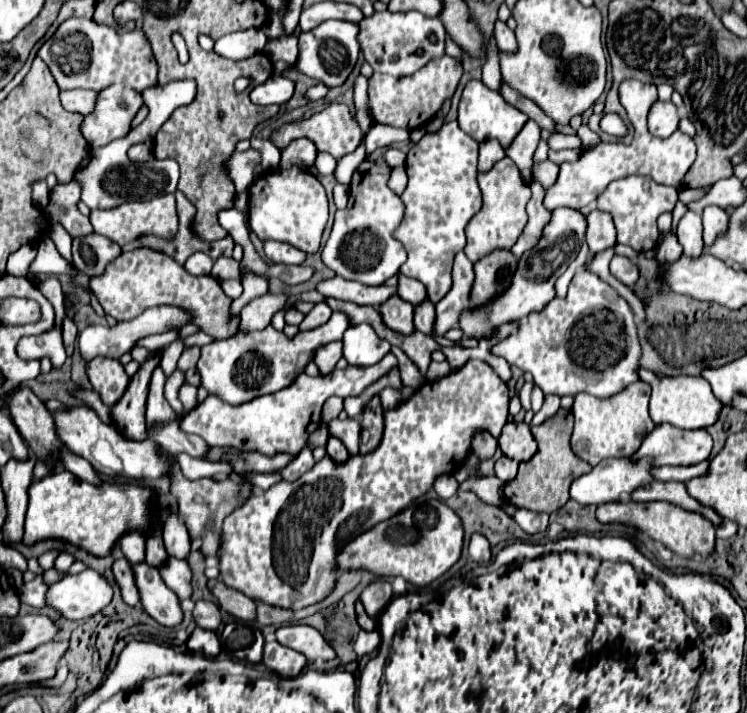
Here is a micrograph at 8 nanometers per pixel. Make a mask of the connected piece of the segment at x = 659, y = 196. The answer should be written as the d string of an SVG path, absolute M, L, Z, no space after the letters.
M630 176L622 180L614 180L596 200L598 210L610 212L614 218L614 226L618 232L618 242L632 246L638 252L648 252L658 244L658 216L674 210L674 202L678 202L678 190L674 186L664 186L654 182L650 176Z

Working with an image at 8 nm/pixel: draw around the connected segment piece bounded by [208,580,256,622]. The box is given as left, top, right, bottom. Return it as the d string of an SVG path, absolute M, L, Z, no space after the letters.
M208 580L208 588L216 596L220 608L226 610L228 614L232 614L234 618L246 620L246 622L256 618L256 604L254 604L254 600L250 600L242 592L236 592L236 590L224 586L220 580Z

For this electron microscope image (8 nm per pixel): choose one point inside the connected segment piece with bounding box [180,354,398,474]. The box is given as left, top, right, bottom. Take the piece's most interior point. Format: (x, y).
(278, 423)

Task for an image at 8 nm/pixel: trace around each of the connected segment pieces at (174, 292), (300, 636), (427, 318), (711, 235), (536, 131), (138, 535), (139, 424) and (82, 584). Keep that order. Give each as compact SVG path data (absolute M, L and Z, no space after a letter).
M134 250L134 252L122 252L118 260L114 260L112 264L108 264L108 272L104 276L96 276L90 280L90 288L94 292L94 296L98 298L98 302L102 304L102 308L110 314L114 312L114 316L118 320L128 320L128 312L130 312L130 304L132 304L132 318L140 316L146 308L154 308L154 306L176 306L182 310L190 310L194 316L188 324L194 324L198 330L206 332L208 336L216 338L216 340L226 340L230 336L234 336L238 332L240 326L240 316L232 314L232 298L228 298L220 286L220 282L212 276L192 276L188 274L184 268L180 268L180 264L176 264L174 260L168 260L168 256L160 256L158 252L148 252L148 250Z
M304 624L284 626L284 628L276 630L276 638L280 644L304 654L308 658L308 662L314 662L318 658L322 658L322 660L336 658L332 646L312 626L304 626Z
M432 302L416 308L416 328L420 332L424 332L426 336L434 336L434 322L436 322L436 310Z
M718 206L704 208L702 220L704 220L704 244L708 246L712 246L718 240L718 236L728 232L728 214Z
M528 120L524 130L516 136L516 142L512 142L512 148L506 152L516 162L520 172L532 168L532 156L538 148L538 142L540 142L540 128L534 120Z
M132 530L120 538L122 554L128 558L130 564L138 564L144 560L144 532Z
M160 354L144 362L138 374L132 378L128 392L122 396L120 404L114 404L110 410L110 418L116 430L126 428L126 438L134 441L147 439L147 426L145 420L146 400L148 400L148 384L152 378L154 368L160 364Z
M86 568L76 576L66 576L46 592L46 606L68 620L86 620L104 610L112 600L110 584L94 570Z

